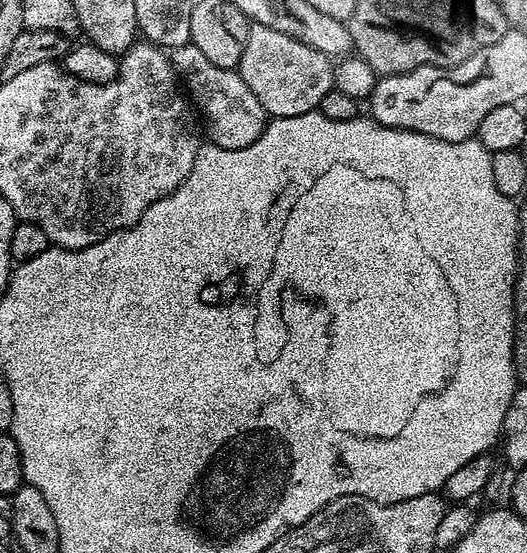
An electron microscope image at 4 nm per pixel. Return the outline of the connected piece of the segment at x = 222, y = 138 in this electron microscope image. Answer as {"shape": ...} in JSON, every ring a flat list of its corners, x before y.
{"shape":[[195,44,171,49,170,61,175,73,182,78,195,102,208,119,207,139,222,149,246,149,266,131,268,117,256,94,235,69,224,69,213,64]]}

